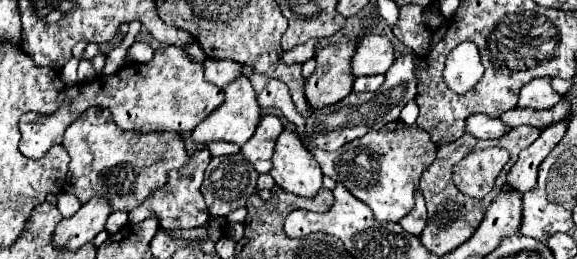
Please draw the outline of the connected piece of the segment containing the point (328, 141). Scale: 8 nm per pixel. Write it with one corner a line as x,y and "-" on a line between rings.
406,54
396,60
396,64
386,72
386,82
376,92
362,92
362,94
348,94
338,104
326,106
322,110
316,110
306,120
306,134
308,142
322,150
338,150
342,144
348,144
350,140
362,138
370,130
384,128
388,122
396,122
400,110
414,100
416,96
416,78
414,78
414,58
416,54

